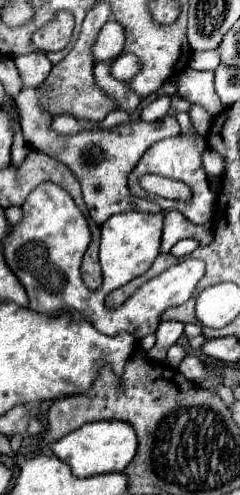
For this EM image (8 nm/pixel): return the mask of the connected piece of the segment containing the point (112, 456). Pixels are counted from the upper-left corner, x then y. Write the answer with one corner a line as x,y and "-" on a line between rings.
121,420
89,422
53,442
51,450
59,460
71,466
77,478
87,478
105,472
123,472
137,452
137,434
129,422

